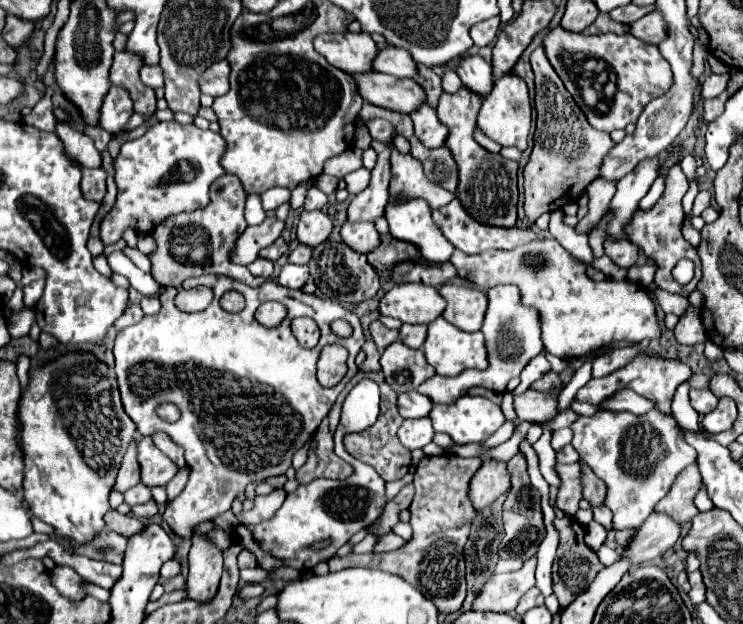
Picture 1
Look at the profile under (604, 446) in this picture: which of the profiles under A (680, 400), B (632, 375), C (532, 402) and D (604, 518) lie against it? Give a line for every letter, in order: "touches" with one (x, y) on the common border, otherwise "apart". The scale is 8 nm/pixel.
A: touches (677, 423)
B: touches (662, 411)
C: apart
D: touches (611, 513)

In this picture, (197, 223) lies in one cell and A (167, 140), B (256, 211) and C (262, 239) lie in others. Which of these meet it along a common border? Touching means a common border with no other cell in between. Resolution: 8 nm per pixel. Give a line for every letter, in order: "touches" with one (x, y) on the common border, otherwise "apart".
A: touches (193, 210)
B: touches (243, 211)
C: touches (234, 247)

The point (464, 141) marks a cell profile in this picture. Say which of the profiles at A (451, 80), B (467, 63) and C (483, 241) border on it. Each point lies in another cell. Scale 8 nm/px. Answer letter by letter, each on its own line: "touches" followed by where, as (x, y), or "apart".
A: touches (454, 91)
B: touches (473, 91)
C: touches (481, 220)

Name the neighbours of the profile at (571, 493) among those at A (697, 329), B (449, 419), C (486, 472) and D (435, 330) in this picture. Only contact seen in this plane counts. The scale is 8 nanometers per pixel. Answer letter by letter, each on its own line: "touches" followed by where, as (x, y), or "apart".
A: apart
B: apart
C: apart
D: apart

